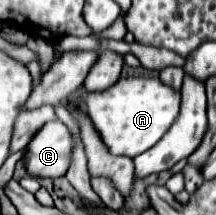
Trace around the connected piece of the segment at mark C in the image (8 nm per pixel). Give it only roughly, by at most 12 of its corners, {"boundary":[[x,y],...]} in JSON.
{"boundary":[[45,124],[25,152],[35,178],[67,174],[71,130]]}

